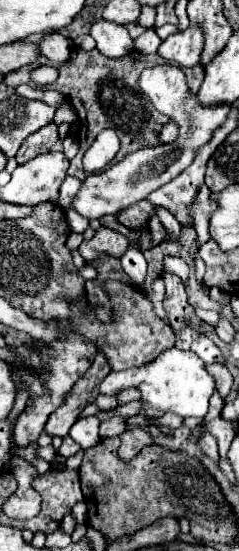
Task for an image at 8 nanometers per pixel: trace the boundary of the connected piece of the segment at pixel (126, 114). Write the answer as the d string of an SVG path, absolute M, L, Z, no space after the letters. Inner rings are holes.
M74 48L70 62L66 62L66 66L56 66L58 78L54 84L50 84L50 88L64 94L70 100L70 104L76 108L76 114L78 114L80 150L78 150L78 156L74 156L70 160L70 168L68 168L70 176L76 176L78 180L84 180L88 176L86 172L82 172L80 160L82 160L86 148L98 136L98 132L102 132L106 128L114 130L120 138L120 152L112 160L112 164L124 160L128 154L132 154L136 150L162 144L158 134L160 134L164 122L168 122L168 118L158 114L158 110L150 108L150 100L138 90L138 76L149 65L166 64L166 60L156 55L150 57L141 54L141 59L139 56L138 53L136 56L106 58L98 50L86 52L82 48ZM148 57L152 58L152 64L150 64L151 60L148 61ZM82 128L84 128L84 140L82 140Z

